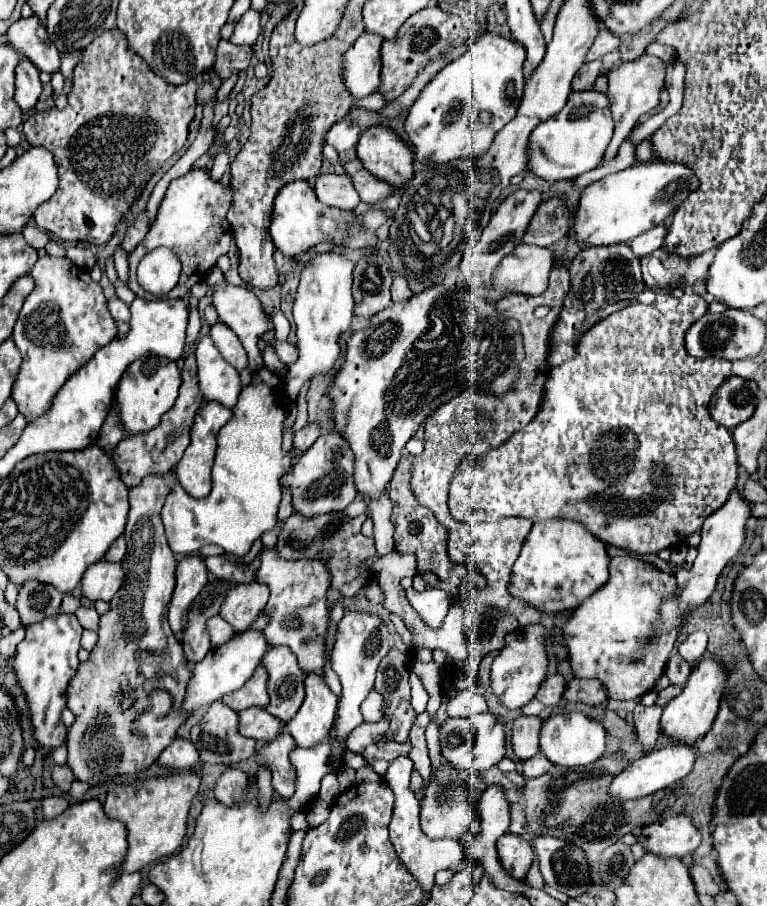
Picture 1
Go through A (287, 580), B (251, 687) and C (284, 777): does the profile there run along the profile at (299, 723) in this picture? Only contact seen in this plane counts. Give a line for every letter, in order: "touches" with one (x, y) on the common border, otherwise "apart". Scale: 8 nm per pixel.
A: touches (314, 671)
B: apart
C: touches (290, 735)

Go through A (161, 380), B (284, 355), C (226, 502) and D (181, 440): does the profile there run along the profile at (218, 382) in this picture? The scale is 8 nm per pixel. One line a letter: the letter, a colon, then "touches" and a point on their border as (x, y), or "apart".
A: apart
B: apart
C: touches (237, 399)
D: touches (197, 377)

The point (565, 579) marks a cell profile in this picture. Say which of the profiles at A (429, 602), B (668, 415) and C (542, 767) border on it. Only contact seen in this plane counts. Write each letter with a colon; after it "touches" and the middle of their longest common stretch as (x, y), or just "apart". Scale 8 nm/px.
A: apart
B: touches (577, 522)
C: apart

